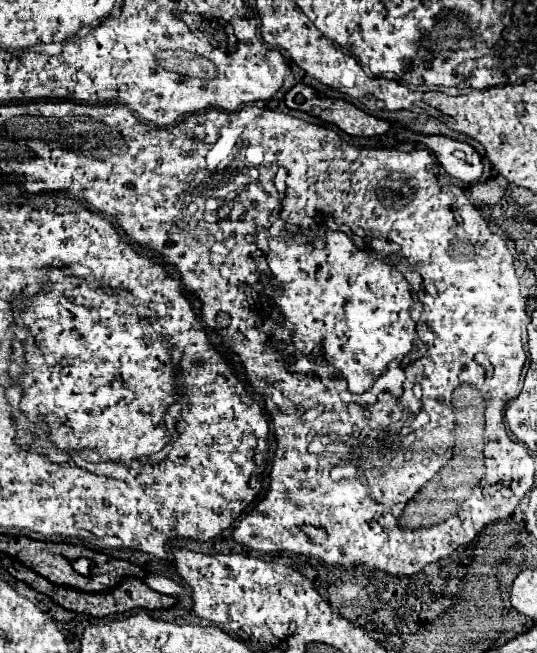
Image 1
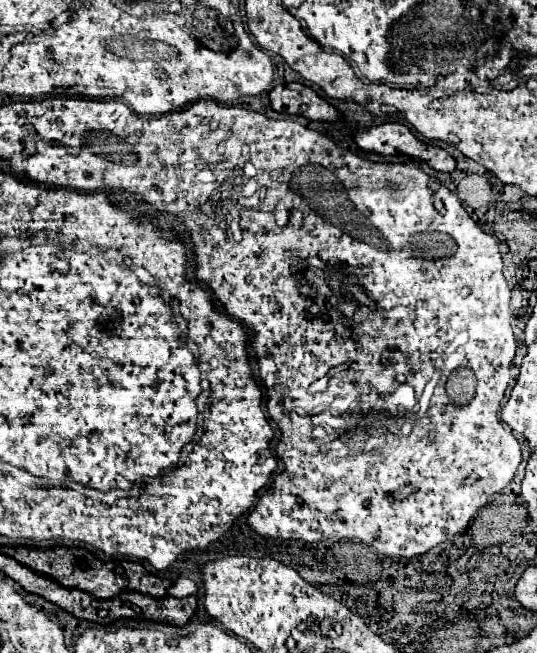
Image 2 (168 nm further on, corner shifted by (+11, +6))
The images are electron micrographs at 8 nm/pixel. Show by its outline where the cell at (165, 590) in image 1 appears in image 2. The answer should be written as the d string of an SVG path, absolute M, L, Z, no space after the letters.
M181 577L181 579L177 579L177 581L167 589L167 593L173 595L173 597L189 597L189 595L197 593L197 585L195 585L191 579Z

